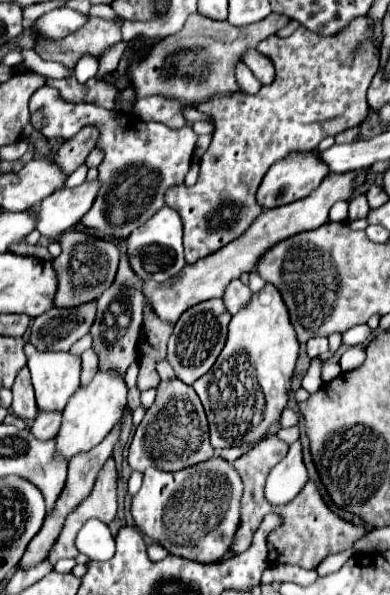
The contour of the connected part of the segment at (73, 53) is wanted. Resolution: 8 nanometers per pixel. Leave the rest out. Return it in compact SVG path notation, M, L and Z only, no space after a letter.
M90 16L86 26L82 26L80 30L72 32L62 40L40 42L34 50L42 56L42 60L58 62L68 70L74 70L84 54L100 58L104 50L112 48L118 42L124 42L124 38L120 32L120 24L116 20Z

